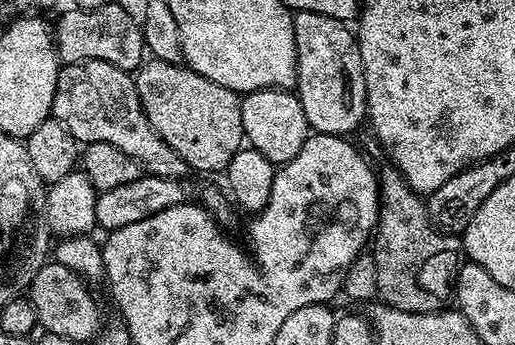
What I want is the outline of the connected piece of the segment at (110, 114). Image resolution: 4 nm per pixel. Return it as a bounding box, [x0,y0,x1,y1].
[50,59,189,179]

